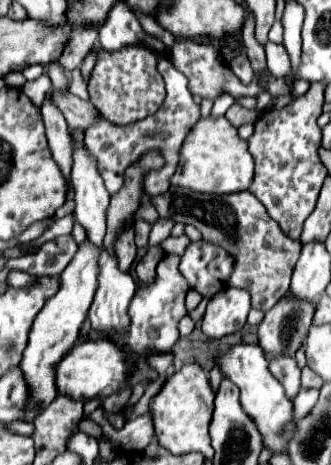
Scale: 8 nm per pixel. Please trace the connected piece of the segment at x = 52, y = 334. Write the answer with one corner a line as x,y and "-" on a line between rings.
87,238
77,246
73,260
59,276
57,294
45,302
45,306
35,316
33,326
29,330
29,344
23,352
21,366
27,380
31,380
31,388
35,388
35,400
43,400
43,408
57,396
55,382
51,380
51,368
55,366
55,360
59,360
59,356
65,356
71,350
71,346
77,342
81,324
85,322
87,310
97,292
99,256
101,256
101,250
95,248
95,244
91,244

